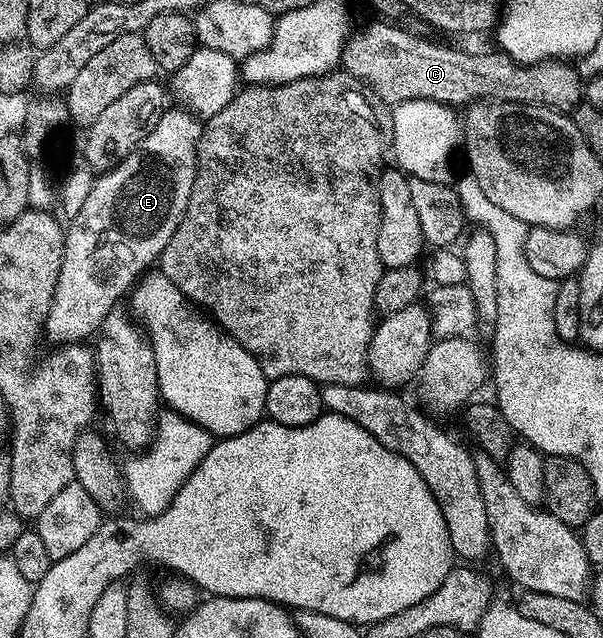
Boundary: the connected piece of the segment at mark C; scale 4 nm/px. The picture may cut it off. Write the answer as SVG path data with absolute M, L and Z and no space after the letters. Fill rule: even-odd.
M378 22L361 28L348 38L343 46L341 67L366 83L375 96L388 105L424 99L463 109L480 101L494 101L552 107L554 111L567 113L584 98L584 84L574 66L520 65L502 53L470 55L467 51L454 51L431 39L402 31L392 22ZM563 79L577 82L572 85L571 92L567 92Z

